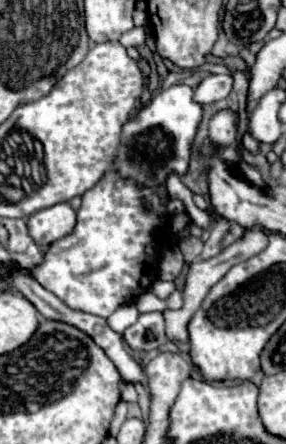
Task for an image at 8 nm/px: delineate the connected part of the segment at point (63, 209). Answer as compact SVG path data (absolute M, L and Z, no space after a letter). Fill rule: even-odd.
M64 202L32 214L28 222L28 234L38 246L46 248L52 242L70 234L74 226L76 226L76 212L68 202Z

